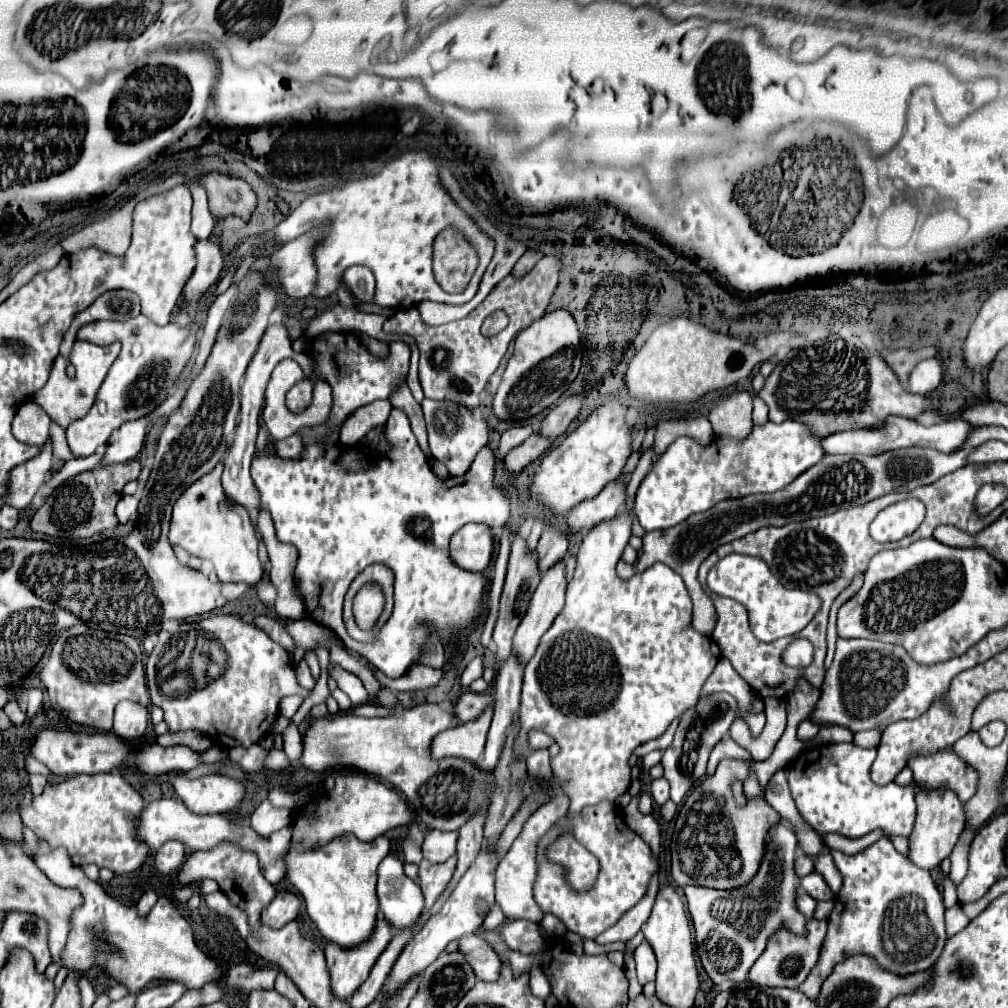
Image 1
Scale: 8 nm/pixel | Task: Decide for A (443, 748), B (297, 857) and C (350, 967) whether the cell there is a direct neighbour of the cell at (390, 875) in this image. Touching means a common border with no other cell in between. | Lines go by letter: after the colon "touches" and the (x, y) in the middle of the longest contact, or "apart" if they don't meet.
A: apart
B: touches (376, 884)
C: touches (388, 922)

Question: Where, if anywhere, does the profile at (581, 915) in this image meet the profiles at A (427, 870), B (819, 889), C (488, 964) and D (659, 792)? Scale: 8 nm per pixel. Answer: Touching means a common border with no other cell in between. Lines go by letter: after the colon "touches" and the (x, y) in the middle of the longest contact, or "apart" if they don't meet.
A: apart
B: apart
C: apart
D: apart

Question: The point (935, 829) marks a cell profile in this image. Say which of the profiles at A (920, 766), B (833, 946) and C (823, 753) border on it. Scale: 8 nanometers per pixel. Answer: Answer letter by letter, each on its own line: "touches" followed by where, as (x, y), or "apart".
A: touches (942, 788)
B: touches (917, 865)
C: touches (915, 812)

